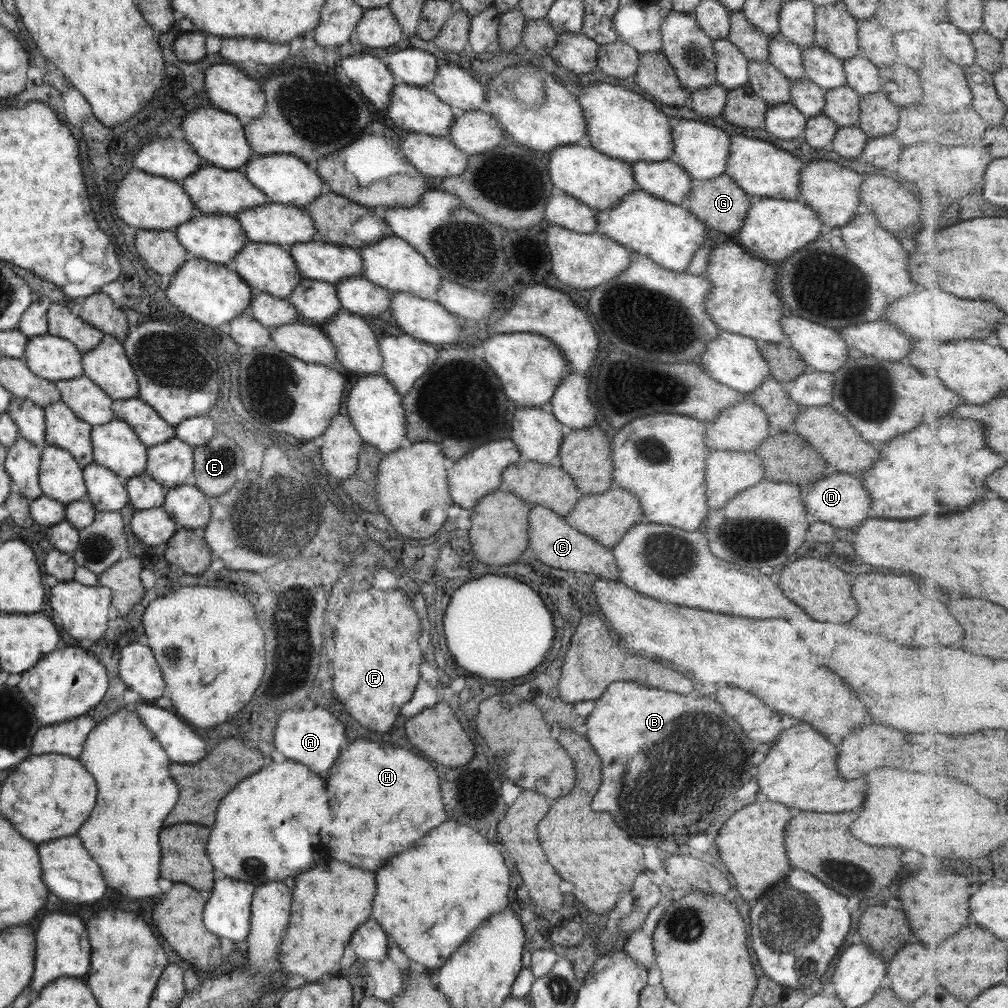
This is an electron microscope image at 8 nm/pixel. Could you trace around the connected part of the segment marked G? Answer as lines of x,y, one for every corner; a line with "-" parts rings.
723,174
704,181
691,180
691,189
689,189
684,207
693,216
697,216
701,220
701,224
705,224
706,227
729,233
741,229
750,204
749,196
733,180

